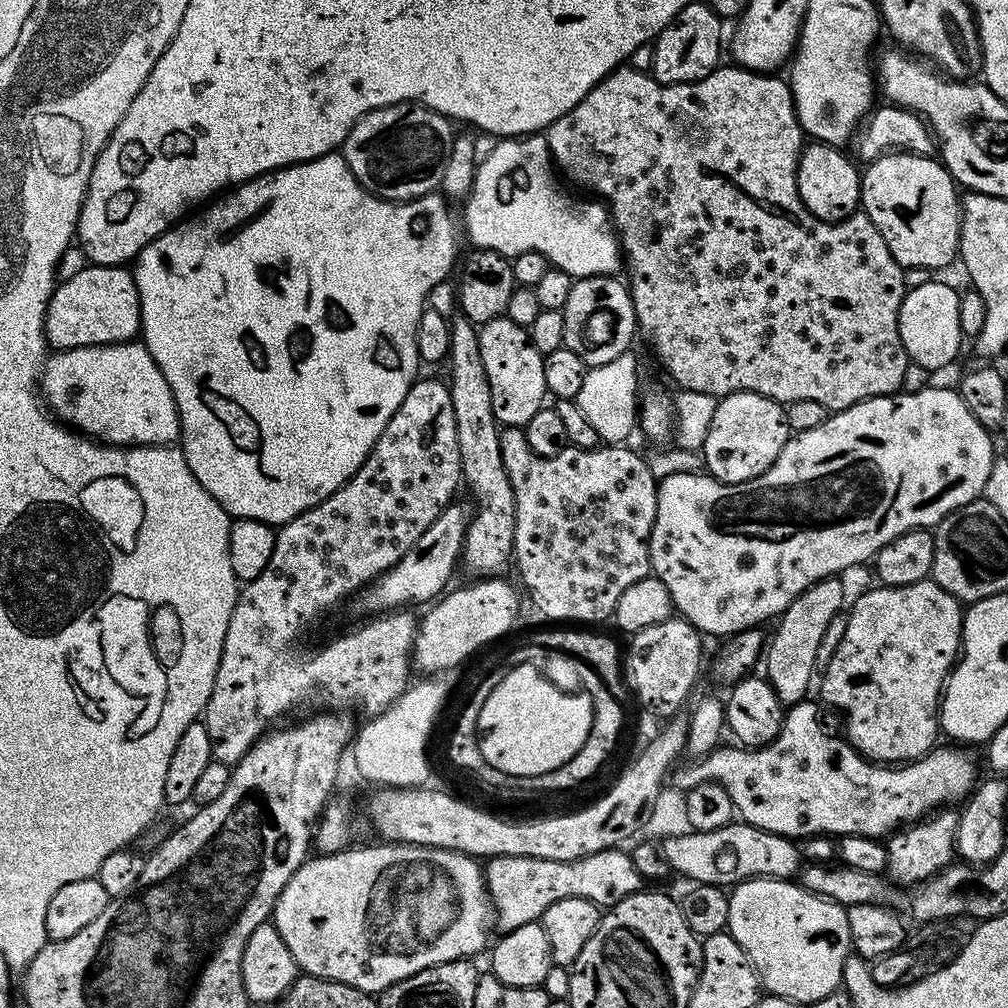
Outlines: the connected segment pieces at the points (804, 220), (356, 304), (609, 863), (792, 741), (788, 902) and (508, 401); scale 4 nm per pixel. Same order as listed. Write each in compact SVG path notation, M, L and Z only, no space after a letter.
M617 66L603 80L598 81L586 94L586 98L582 98L582 102L578 102L578 106L574 106L566 114L562 114L562 118L558 118L546 129L546 139L548 150L552 153L555 167L561 173L564 171L578 187L585 188L588 191L585 193L599 198L607 207L609 217L612 221L612 227L620 242L620 251L622 253L623 263L626 265L626 272L628 268L626 283L631 291L632 301L634 302L636 326L642 340L644 336L645 342L652 347L655 359L658 362L684 362L684 370L686 372L724 374L724 380L728 380L728 388L734 389L735 392L762 394L766 398L776 400L785 406L792 406L797 402L803 402L805 400L813 400L821 404L823 408L828 409L829 413L841 412L858 402L869 400L875 396L890 396L901 391L903 384L900 383L903 382L908 368L910 369L908 355L902 346L902 338L898 334L898 314L900 313L900 307L904 301L904 293L906 291L904 284L905 269L900 267L899 262L894 258L894 254L890 254L890 246L886 246L886 238L882 238L878 226L874 226L874 222L870 222L870 218L864 215L863 211L857 210L851 216L846 217L846 219L835 222L820 220L813 212L805 208L804 203L800 201L796 171L800 165L800 153L806 147L806 133L800 126L800 119L796 117L796 99L792 97L791 83L787 79L779 80L776 74L751 72L748 68L739 66L731 66L732 68L717 66L710 75L701 80L694 81L693 84L663 84L655 80L647 71L639 72L636 68L628 67Z
M340 154L301 160L299 164L253 176L220 198L205 212L197 211L192 214L197 216L181 219L137 254L134 275L140 295L142 343L150 350L154 362L158 362L174 394L180 415L179 443L194 478L202 482L229 517L279 526L337 492L363 466L376 439L386 430L398 406L402 406L417 379L416 367L422 364L416 349L418 318L425 310L430 290L434 290L438 282L449 279L457 267L456 224L448 213L449 205L443 195L429 194L403 202L373 196L360 185Z
M613 847L603 849L601 852L590 854L589 856L582 857L580 860L572 861L548 861L546 858L534 858L534 857L520 857L520 856L494 856L491 857L483 865L482 871L484 874L484 883L488 890L488 899L494 909L494 924L495 927L500 927L501 933L512 932L518 926L526 926L527 924L534 924L539 921L540 917L543 916L547 908L554 902L558 902L562 898L586 898L590 902L594 902L601 910L607 910L613 908L618 902L622 902L622 898L626 898L630 894L641 891L642 881L638 870L634 870L634 862L632 861L631 855L627 851L621 850L619 847Z
M812 698L791 705L774 742L761 748L718 747L689 768L677 767L677 786L689 790L716 781L725 788L743 823L789 838L823 832L834 838L887 838L941 807L940 756L944 756L944 746L933 747L928 755L899 766L877 764L861 756L843 735L835 736L824 728L828 724L824 711L825 705L815 704Z
M761 878L743 880L731 889L730 914L726 931L742 946L748 960L756 967L756 975L765 993L794 1002L818 1002L826 994L837 991L844 979L844 967L853 951L848 913L830 899L808 892L792 880Z
M507 314L479 325L478 331L478 346L482 350L482 366L486 366L486 382L490 382L494 418L504 428L523 428L546 404L545 356L532 345L527 328L518 326L518 322L510 322Z

